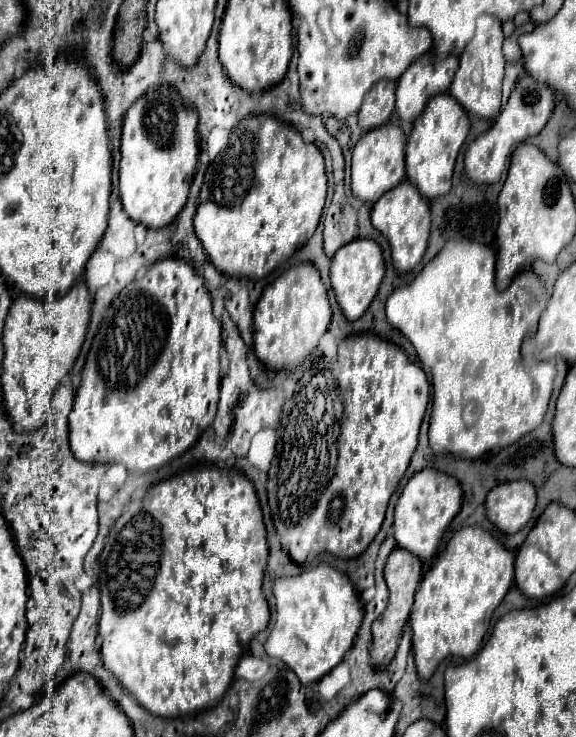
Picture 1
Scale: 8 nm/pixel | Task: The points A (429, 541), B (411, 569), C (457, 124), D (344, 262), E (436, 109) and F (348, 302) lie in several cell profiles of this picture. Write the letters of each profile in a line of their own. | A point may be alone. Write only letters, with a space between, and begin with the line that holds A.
A
B
C E
D F

